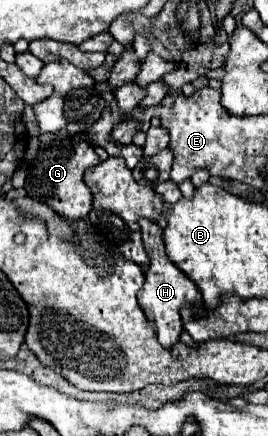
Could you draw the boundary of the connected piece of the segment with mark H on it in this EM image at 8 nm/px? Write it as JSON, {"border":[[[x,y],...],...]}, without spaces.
{"border":[[[141,218],[139,224],[141,224],[143,246],[149,256],[149,270],[145,274],[145,284],[139,290],[137,300],[139,300],[139,306],[143,308],[147,320],[155,326],[159,344],[165,346],[167,350],[171,350],[179,342],[179,336],[183,332],[183,320],[181,320],[183,306],[193,306],[195,302],[201,302],[199,288],[195,288],[195,284],[183,272],[179,272],[179,268],[175,268],[175,264],[171,264],[171,260],[167,258],[165,244],[163,244],[163,230],[147,218]]]}

